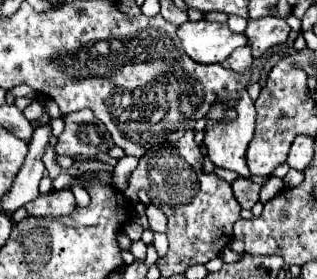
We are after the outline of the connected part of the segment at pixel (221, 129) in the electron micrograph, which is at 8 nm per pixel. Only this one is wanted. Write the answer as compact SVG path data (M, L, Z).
M239 92L239 98L237 98L237 106L233 108L237 110L239 118L229 122L229 124L221 124L217 122L217 118L221 118L227 108L225 108L225 102L217 102L211 112L207 114L207 132L205 132L205 144L207 144L207 152L209 152L209 160L219 166L219 168L225 168L225 170L233 170L237 172L239 176L243 178L251 178L249 174L249 168L247 168L247 162L245 162L245 152L247 152L247 146L249 142L253 140L253 132L255 132L255 106L253 106L253 100L249 98L247 92Z

